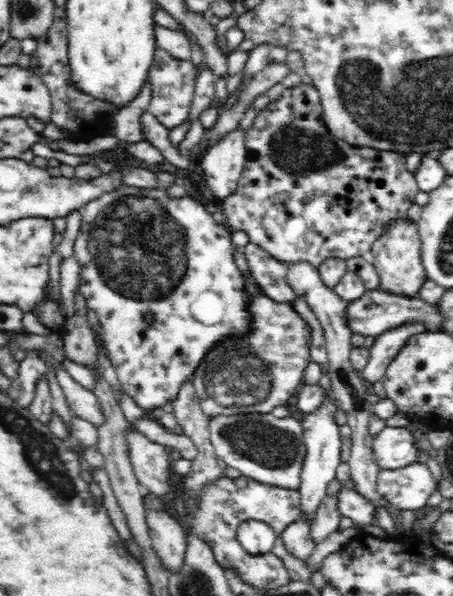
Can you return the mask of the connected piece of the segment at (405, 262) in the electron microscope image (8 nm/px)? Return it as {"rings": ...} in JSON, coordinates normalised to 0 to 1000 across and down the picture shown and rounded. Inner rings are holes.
{"rings":[[[876,364],[848,378],[848,388],[823,406],[815,431],[839,465],[839,482],[857,490],[921,497],[943,468],[927,433],[927,394],[921,376],[898,364]]]}

